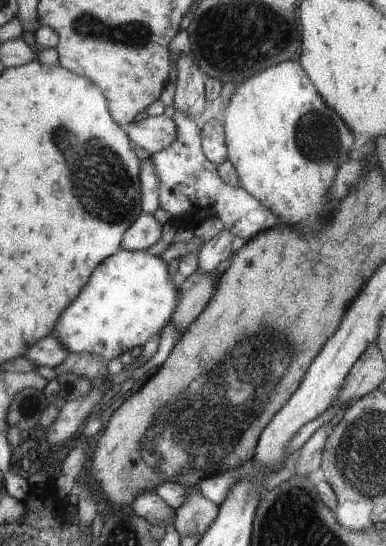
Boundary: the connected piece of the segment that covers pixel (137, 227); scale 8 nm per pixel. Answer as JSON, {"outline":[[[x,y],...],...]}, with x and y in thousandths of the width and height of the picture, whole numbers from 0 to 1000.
{"outline":[[[365,390],[350,405],[319,425],[308,456],[334,460],[378,458],[409,438],[420,436],[420,408],[412,408],[396,392]]]}

